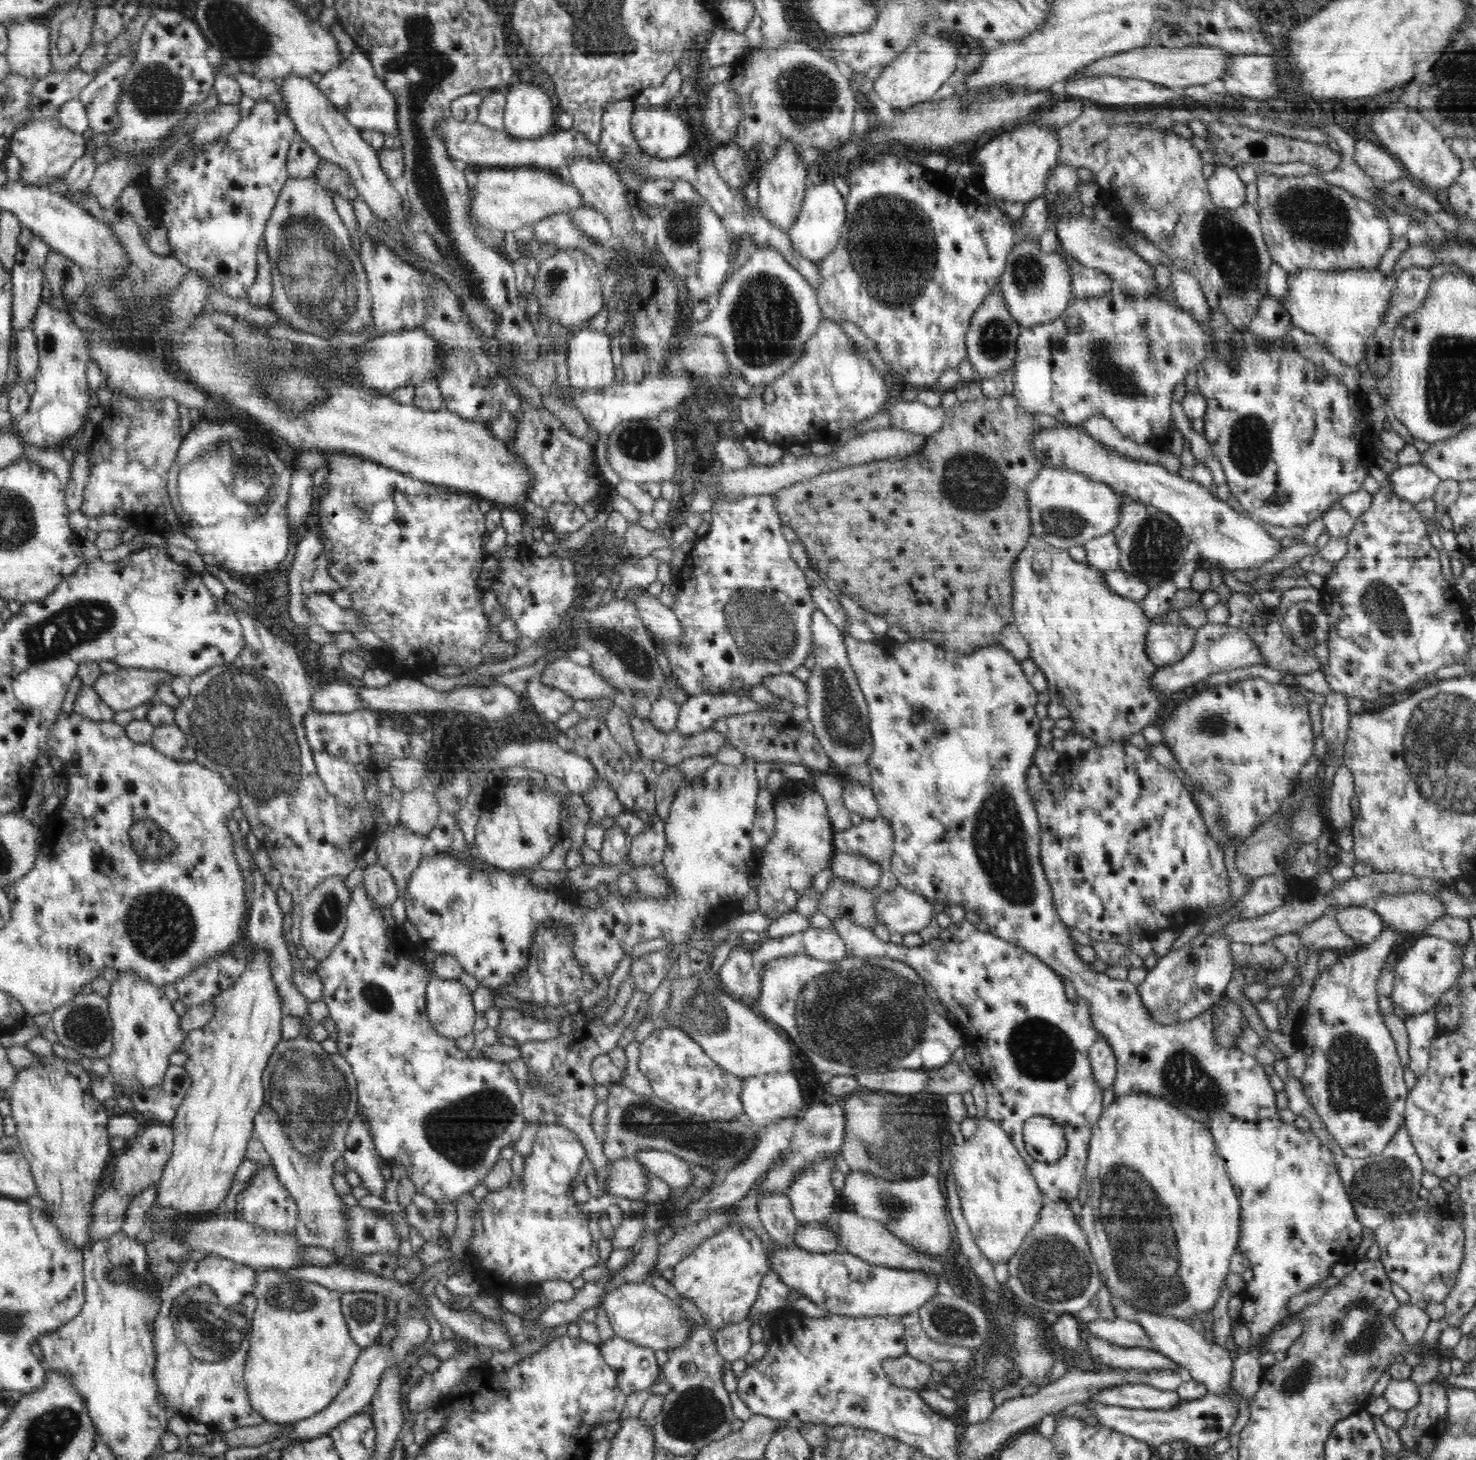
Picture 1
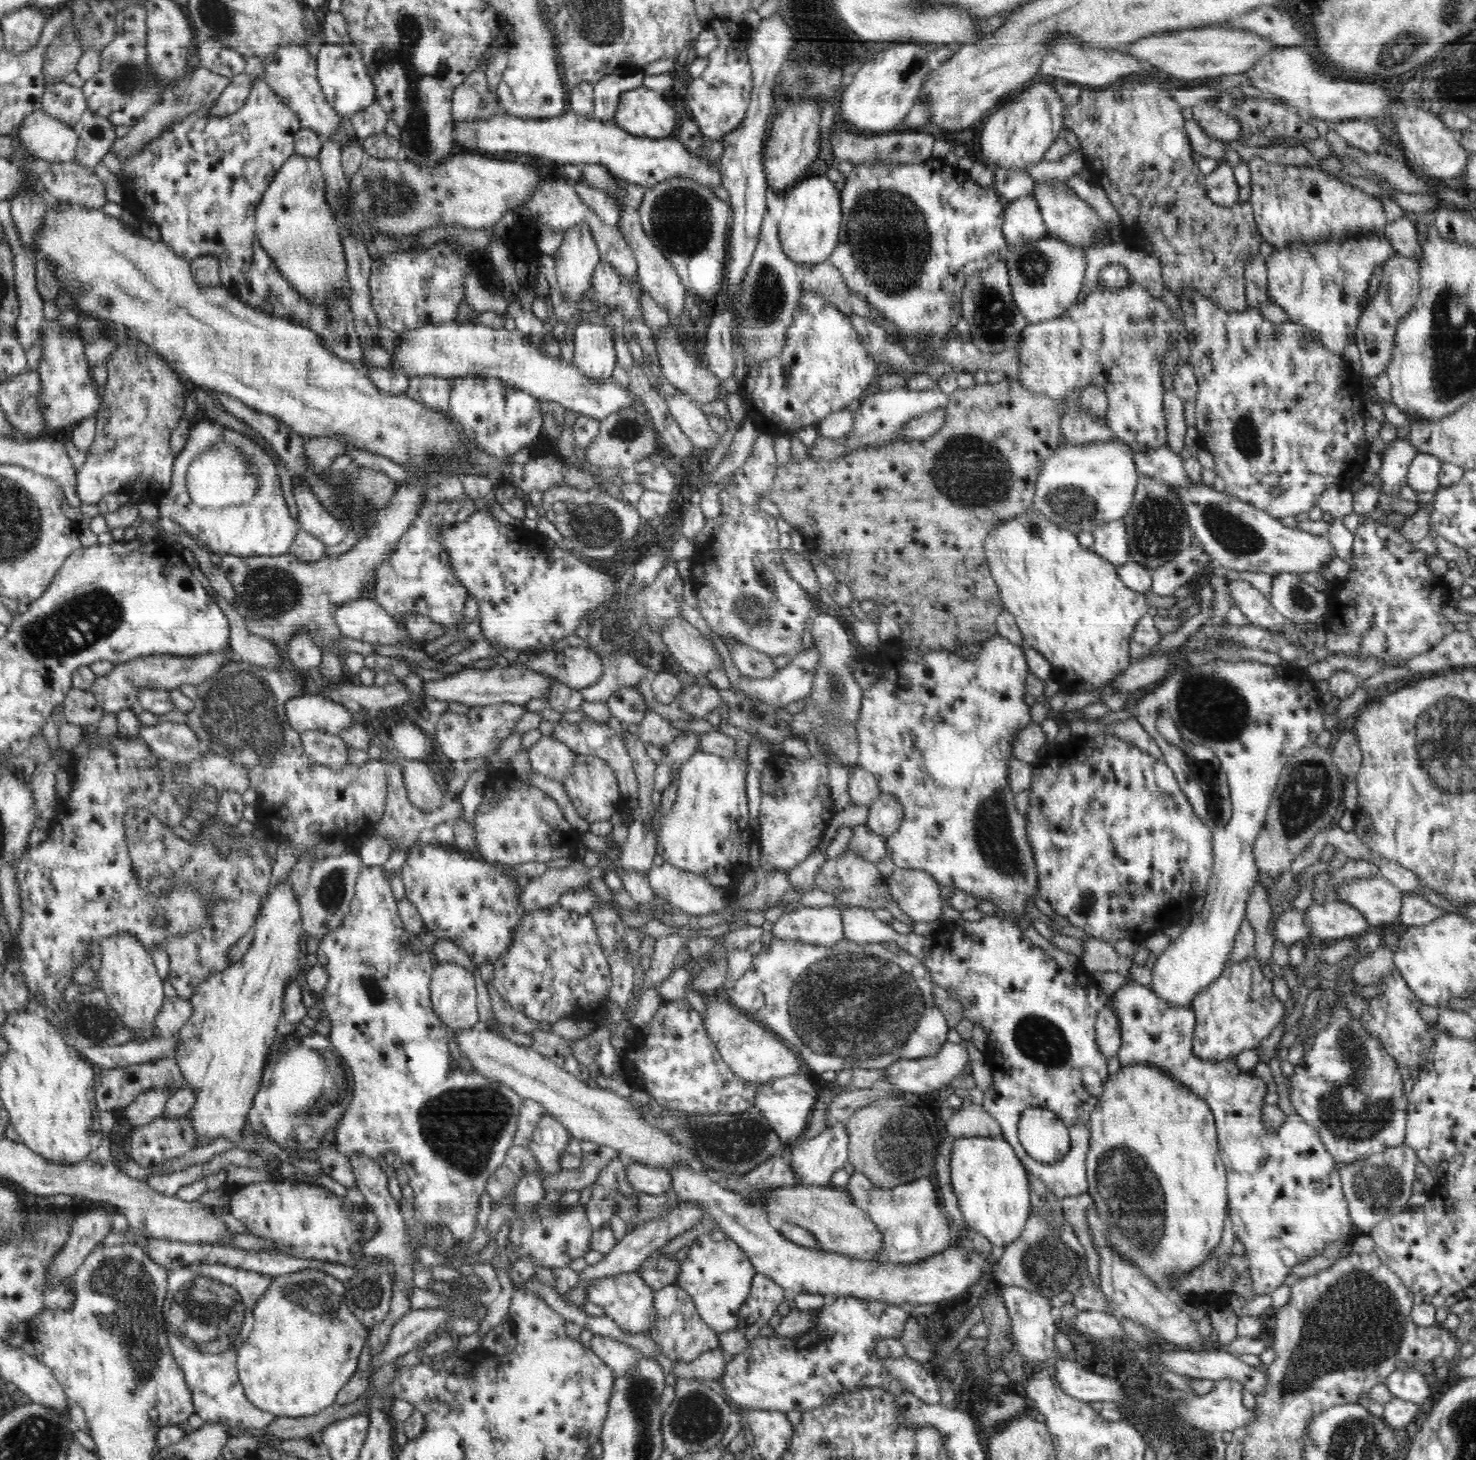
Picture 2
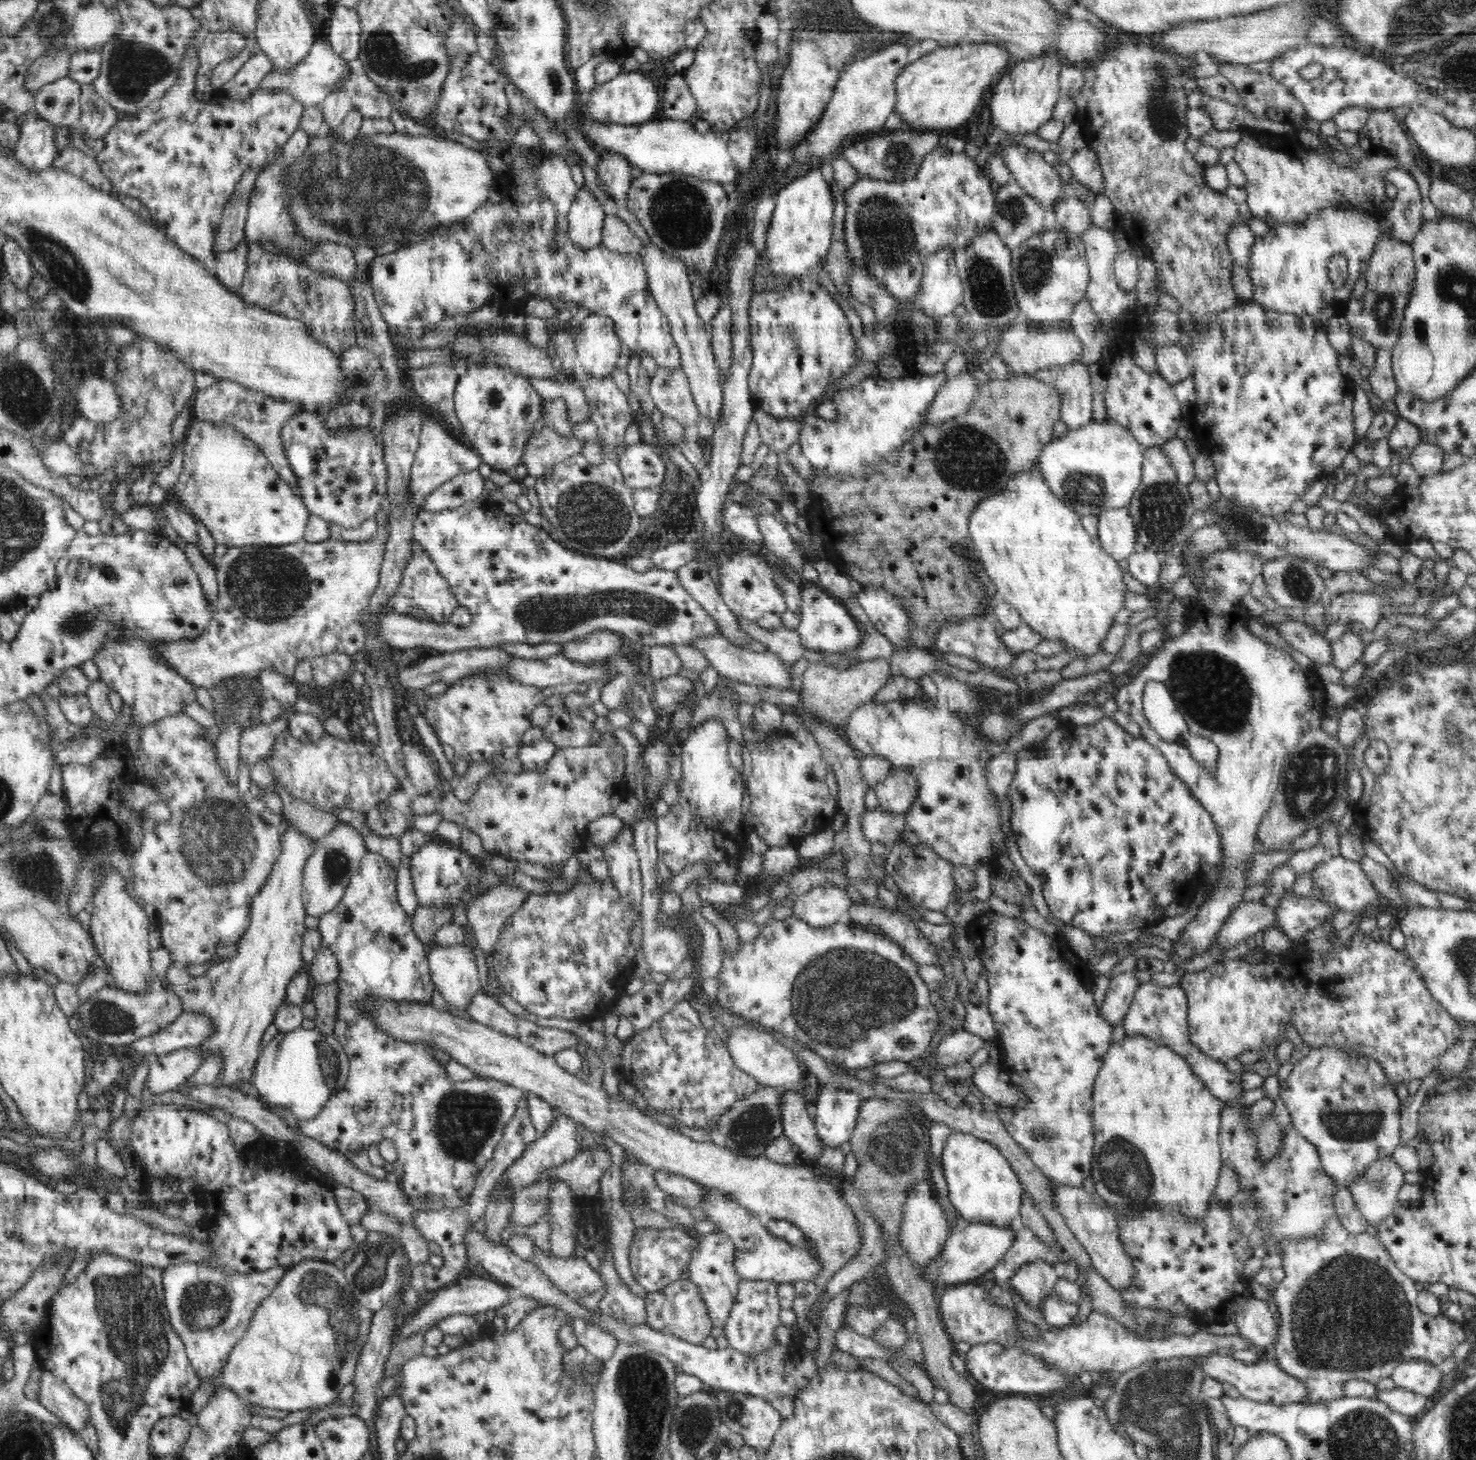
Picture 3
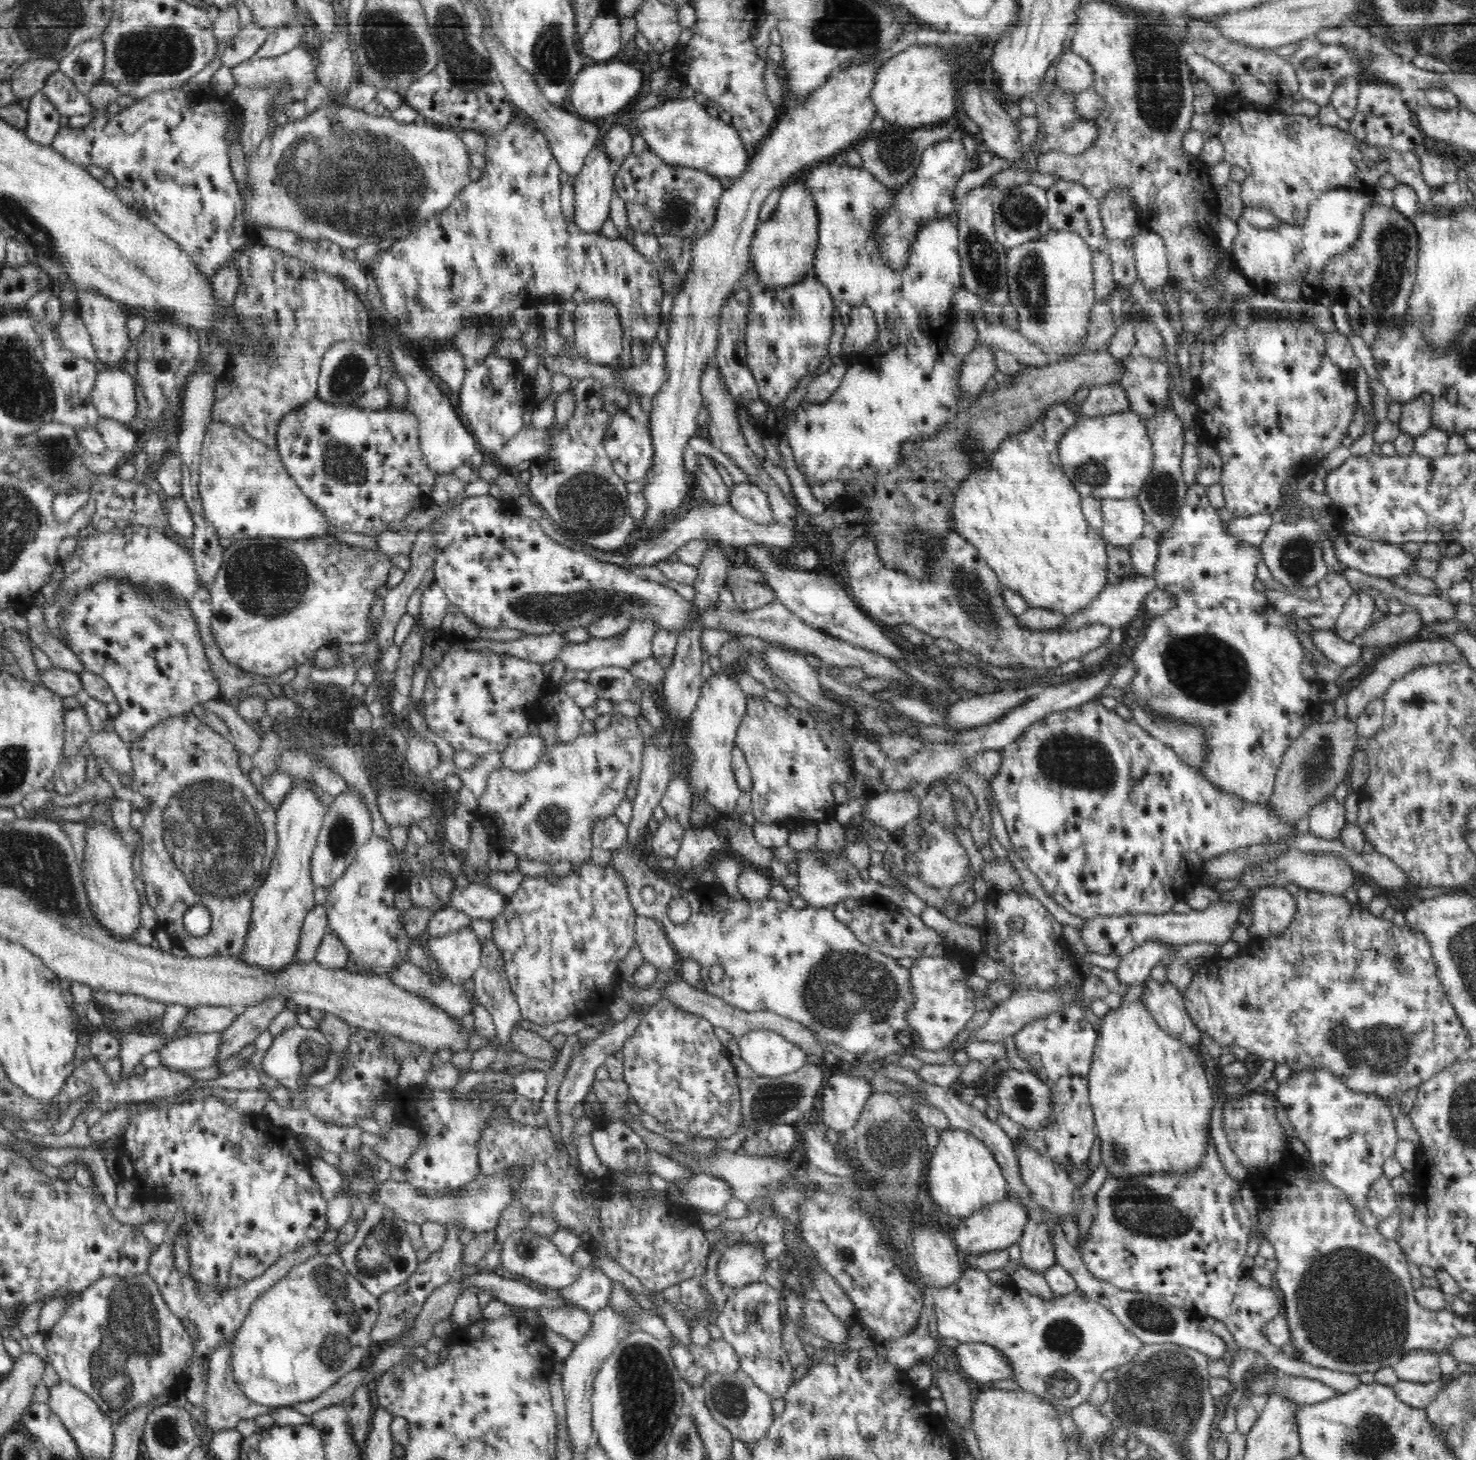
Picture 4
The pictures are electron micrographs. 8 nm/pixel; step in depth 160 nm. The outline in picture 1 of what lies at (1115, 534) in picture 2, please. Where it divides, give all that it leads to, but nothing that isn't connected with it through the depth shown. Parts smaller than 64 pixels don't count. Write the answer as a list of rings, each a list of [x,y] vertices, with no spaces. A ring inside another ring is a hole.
[[[1113,532],[1092,538],[1084,547],[1086,547],[1088,565],[1101,571],[1120,569],[1122,551],[1118,547],[1118,541]]]

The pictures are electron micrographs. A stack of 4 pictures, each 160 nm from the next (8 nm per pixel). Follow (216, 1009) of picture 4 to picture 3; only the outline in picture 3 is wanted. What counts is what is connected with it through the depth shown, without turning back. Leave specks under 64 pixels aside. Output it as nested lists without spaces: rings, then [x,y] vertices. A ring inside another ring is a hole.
[[[183,1011],[178,1018],[158,1032],[130,1044],[140,1055],[150,1058],[181,1048],[198,1047],[212,1036],[212,1019],[206,1013]]]

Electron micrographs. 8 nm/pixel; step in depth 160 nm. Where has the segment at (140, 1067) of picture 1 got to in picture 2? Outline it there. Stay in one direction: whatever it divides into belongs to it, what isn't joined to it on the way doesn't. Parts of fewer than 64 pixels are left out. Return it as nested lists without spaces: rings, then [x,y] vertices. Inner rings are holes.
[[[122,931],[114,936],[102,938],[99,944],[102,957],[98,975],[108,1005],[120,1015],[124,1027],[134,1031],[132,1040],[141,1041],[153,1037],[156,1035],[153,1022],[166,997],[162,989],[162,979],[156,973],[150,952],[142,946],[138,937]]]

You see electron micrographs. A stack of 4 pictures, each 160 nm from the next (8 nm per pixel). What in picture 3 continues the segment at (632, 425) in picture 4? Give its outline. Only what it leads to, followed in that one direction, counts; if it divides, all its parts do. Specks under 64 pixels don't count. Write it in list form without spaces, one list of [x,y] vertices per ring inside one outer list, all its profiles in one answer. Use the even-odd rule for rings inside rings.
[[[645,441],[626,445],[624,453],[619,456],[619,469],[626,484],[634,490],[662,486],[666,463],[664,455]]]

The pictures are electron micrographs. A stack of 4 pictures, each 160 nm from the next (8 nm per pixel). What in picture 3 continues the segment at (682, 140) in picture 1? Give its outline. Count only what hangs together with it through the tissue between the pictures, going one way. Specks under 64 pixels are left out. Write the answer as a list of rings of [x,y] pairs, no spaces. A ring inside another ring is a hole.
[[[622,70],[605,83],[596,83],[583,108],[578,108],[584,117],[602,123],[618,123],[622,126],[642,126],[650,119],[661,116],[661,101],[656,86],[642,73]]]

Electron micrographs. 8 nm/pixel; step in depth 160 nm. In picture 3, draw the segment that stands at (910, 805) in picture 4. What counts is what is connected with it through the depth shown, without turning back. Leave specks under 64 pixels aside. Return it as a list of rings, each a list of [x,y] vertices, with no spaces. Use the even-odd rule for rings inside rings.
[[[880,807],[864,809],[860,815],[860,824],[866,840],[885,845],[893,843],[904,832],[905,815],[888,813]]]

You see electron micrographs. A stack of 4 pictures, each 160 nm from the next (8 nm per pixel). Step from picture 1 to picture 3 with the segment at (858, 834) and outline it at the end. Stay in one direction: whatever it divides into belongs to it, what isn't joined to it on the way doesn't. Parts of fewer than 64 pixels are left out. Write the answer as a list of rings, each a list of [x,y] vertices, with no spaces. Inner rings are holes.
[[[891,769],[873,786],[880,809],[905,815],[918,794],[918,779],[910,769]]]

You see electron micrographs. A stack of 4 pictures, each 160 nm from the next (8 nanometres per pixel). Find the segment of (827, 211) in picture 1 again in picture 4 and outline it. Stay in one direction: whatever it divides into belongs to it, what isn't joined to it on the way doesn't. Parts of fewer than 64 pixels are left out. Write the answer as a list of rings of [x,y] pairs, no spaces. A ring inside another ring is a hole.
[[[789,182],[781,187],[774,215],[757,226],[750,246],[750,260],[760,279],[759,289],[776,290],[802,281],[813,271],[818,242],[818,211],[812,193],[804,182]]]

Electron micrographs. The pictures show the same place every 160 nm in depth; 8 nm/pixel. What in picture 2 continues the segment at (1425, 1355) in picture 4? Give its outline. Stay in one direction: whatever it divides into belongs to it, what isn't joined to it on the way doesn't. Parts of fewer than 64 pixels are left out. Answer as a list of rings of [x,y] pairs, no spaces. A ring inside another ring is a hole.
[[[1413,1368],[1392,1372],[1386,1384],[1394,1397],[1419,1405],[1426,1402],[1431,1396],[1431,1385],[1428,1385],[1425,1374]]]

